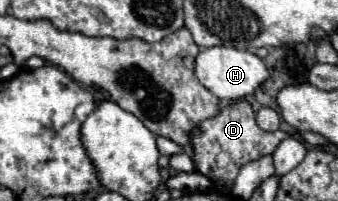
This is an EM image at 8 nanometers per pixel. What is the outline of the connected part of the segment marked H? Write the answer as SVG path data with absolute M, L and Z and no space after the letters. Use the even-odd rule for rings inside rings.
M212 46L212 48L206 48L198 54L198 58L196 58L196 76L216 98L236 102L236 100L246 98L248 94L254 94L256 88L264 80L268 80L270 72L268 72L264 60L258 58L252 52L236 50L236 48L230 48L230 46Z

